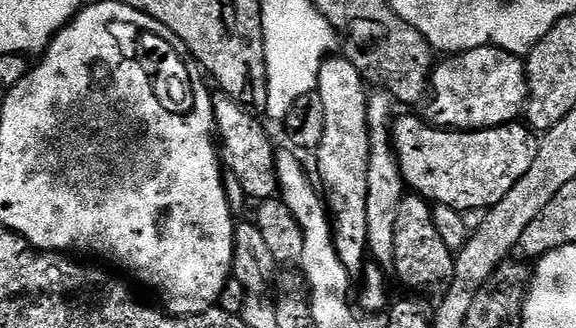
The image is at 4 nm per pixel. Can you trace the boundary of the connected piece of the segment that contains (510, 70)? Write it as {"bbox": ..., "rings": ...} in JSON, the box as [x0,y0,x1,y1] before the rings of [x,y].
{"bbox":[424,46,526,130],"rings":[[[487,46],[447,55],[435,63],[424,119],[435,128],[473,130],[517,121],[526,107],[526,66],[521,55]]]}

